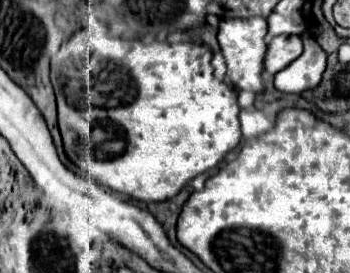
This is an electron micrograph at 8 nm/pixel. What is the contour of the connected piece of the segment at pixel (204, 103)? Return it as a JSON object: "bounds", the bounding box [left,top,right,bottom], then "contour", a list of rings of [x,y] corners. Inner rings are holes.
{"bounds":[51,19,241,203],"contour":[[[89,19],[61,51],[61,63],[51,81],[57,95],[59,131],[71,163],[87,171],[109,189],[143,203],[161,203],[175,197],[191,179],[215,169],[241,141],[237,91],[215,79],[211,49],[191,43],[137,43],[111,37],[109,29]]]}

